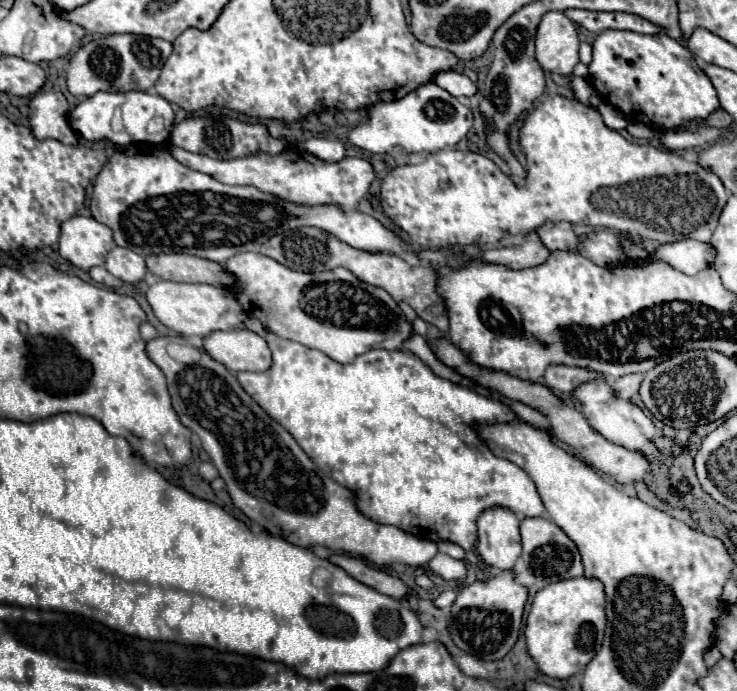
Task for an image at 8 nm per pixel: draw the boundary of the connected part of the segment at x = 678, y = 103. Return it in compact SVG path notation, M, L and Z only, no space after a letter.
M608 30L594 40L592 48L590 84L606 102L620 108L630 122L644 122L648 126L652 122L662 130L678 126L696 130L696 118L706 118L720 108L714 86L698 68L690 50L666 34L640 36L636 32Z

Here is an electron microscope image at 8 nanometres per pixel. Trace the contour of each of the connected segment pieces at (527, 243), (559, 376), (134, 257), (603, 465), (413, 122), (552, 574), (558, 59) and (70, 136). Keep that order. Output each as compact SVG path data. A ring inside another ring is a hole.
M528 232L524 236L524 242L518 246L510 246L510 248L488 248L484 250L482 258L486 262L492 264L506 264L514 270L522 270L522 268L530 268L530 266L538 266L548 258L548 248L544 248L544 244L540 244L540 238L536 232Z
M550 364L546 368L546 384L558 392L572 392L578 384L586 382L586 380L592 380L592 378L598 378L600 374L594 374L590 370L584 370L584 368L568 368L568 366L562 366L562 364Z
M114 248L108 252L106 256L106 270L120 278L122 282L130 282L136 284L144 278L146 274L146 262L144 256L128 250L128 248Z
M434 340L432 344L432 350L436 352L436 356L450 368L458 370L462 376L468 376L472 380L476 380L480 386L486 386L490 388L492 392L498 392L502 396L508 396L512 400L520 400L536 410L540 410L544 416L550 418L552 422L552 428L554 428L554 434L560 442L566 442L574 452L578 452L590 466L596 466L596 470L600 470L602 474L606 474L608 478L612 478L616 484L620 486L630 486L630 484L636 484L636 482L646 482L648 476L652 474L654 470L654 464L650 464L646 460L646 456L640 452L640 450L628 450L624 446L616 446L608 440L604 440L600 434L596 434L588 422L582 418L580 412L576 412L574 408L562 404L546 386L540 386L540 384L532 384L532 382L524 382L520 378L514 378L510 374L504 374L504 372L494 372L494 370L486 370L486 368L478 368L476 364L472 364L454 344L450 344L448 340Z
M428 82L428 84L422 84L418 86L416 90L412 90L410 94L406 94L404 98L400 100L394 100L394 102L376 102L372 106L366 108L366 120L356 124L354 128L348 130L348 134L342 138L342 140L328 140L328 138L310 138L304 142L304 148L314 154L316 158L322 158L326 162L340 162L344 156L346 156L346 146L358 146L366 152L372 152L372 154L386 154L390 152L394 146L400 146L402 150L406 152L438 152L444 148L444 144L448 146L456 146L466 134L468 130L472 128L472 110L464 104L458 102L458 98L454 98L452 94L448 94L446 90L438 88L434 82Z
M544 516L524 518L520 522L520 534L522 534L522 560L538 580L550 584L550 582L568 580L568 578L580 578L584 574L576 544L552 520Z
M548 12L536 32L536 58L548 72L570 76L578 60L578 32L564 12Z
M38 92L30 100L30 126L36 138L56 138L62 144L78 144L76 132L68 122L70 106L62 92Z

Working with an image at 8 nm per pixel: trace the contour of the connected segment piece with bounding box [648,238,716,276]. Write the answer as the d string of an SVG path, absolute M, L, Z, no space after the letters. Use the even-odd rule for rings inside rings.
M686 238L674 244L664 244L656 254L650 254L648 260L664 260L676 270L682 270L684 274L696 274L708 264L714 262L714 248L710 244Z

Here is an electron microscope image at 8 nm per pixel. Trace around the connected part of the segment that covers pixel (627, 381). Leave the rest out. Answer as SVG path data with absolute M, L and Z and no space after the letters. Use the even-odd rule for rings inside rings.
M628 374L628 376L620 376L618 380L614 380L614 392L620 396L620 398L632 398L640 384L642 384L642 374Z

